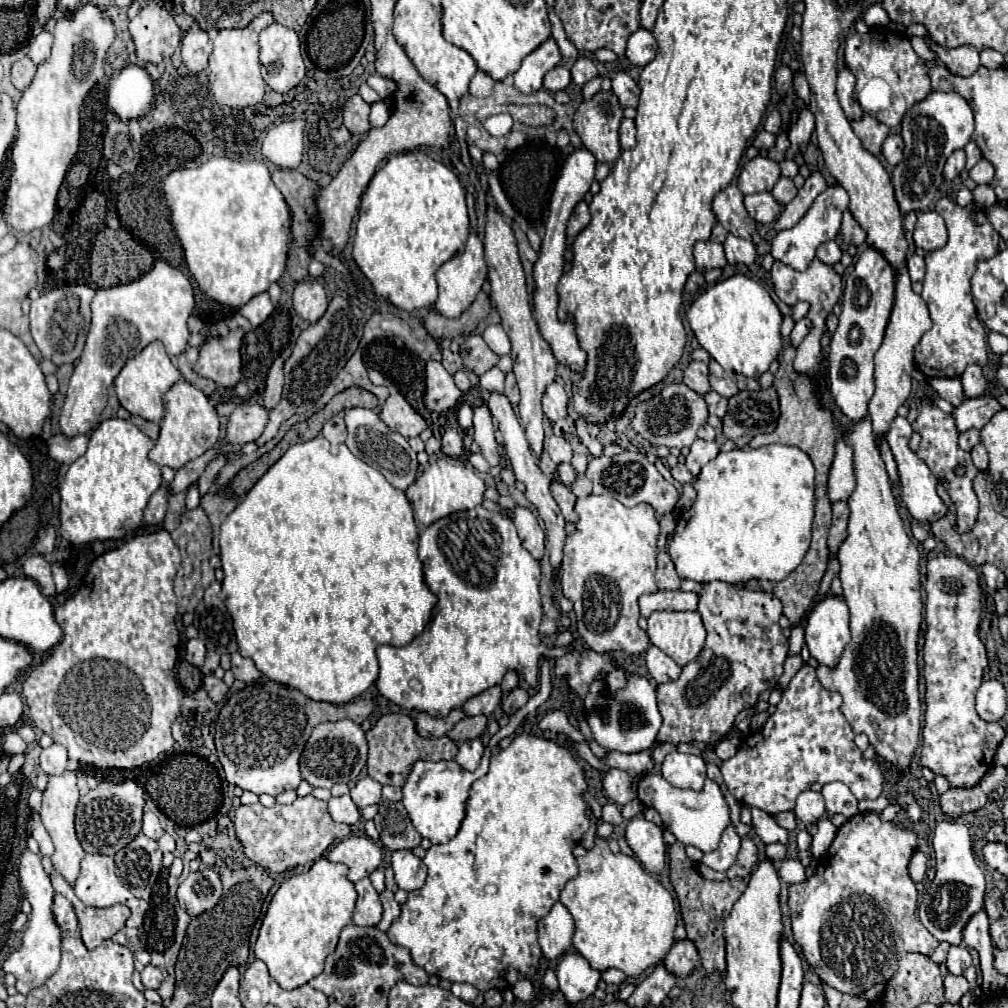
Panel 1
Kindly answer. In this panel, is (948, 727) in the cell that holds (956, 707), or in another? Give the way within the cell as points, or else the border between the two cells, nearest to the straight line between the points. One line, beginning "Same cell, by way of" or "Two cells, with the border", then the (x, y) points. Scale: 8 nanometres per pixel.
Same cell, by way of (953, 717)

